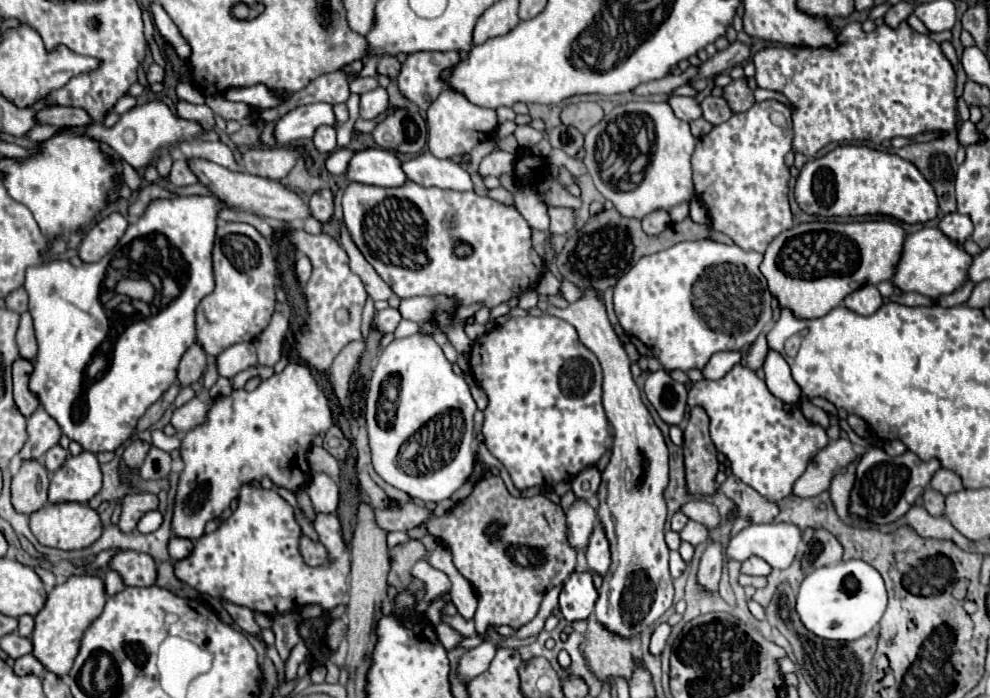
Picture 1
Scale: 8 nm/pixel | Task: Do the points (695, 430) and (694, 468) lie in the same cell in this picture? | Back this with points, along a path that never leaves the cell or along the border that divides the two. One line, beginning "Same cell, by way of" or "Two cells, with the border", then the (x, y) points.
Same cell, by way of (692, 463)

